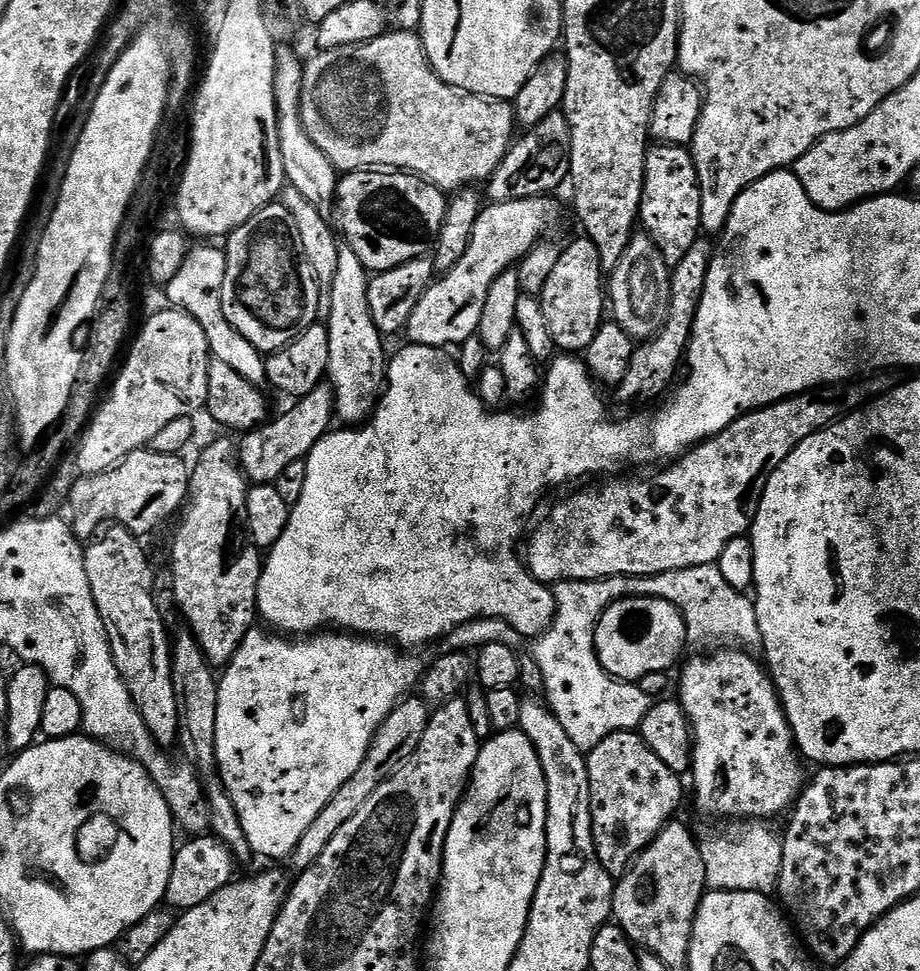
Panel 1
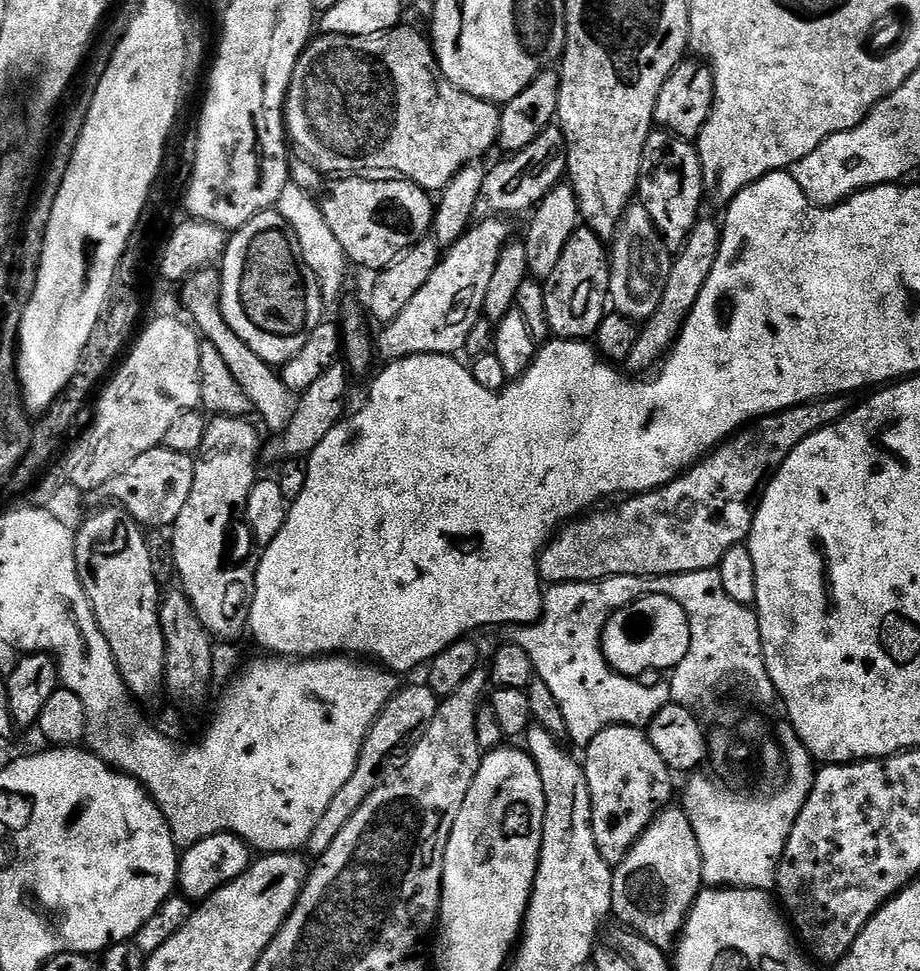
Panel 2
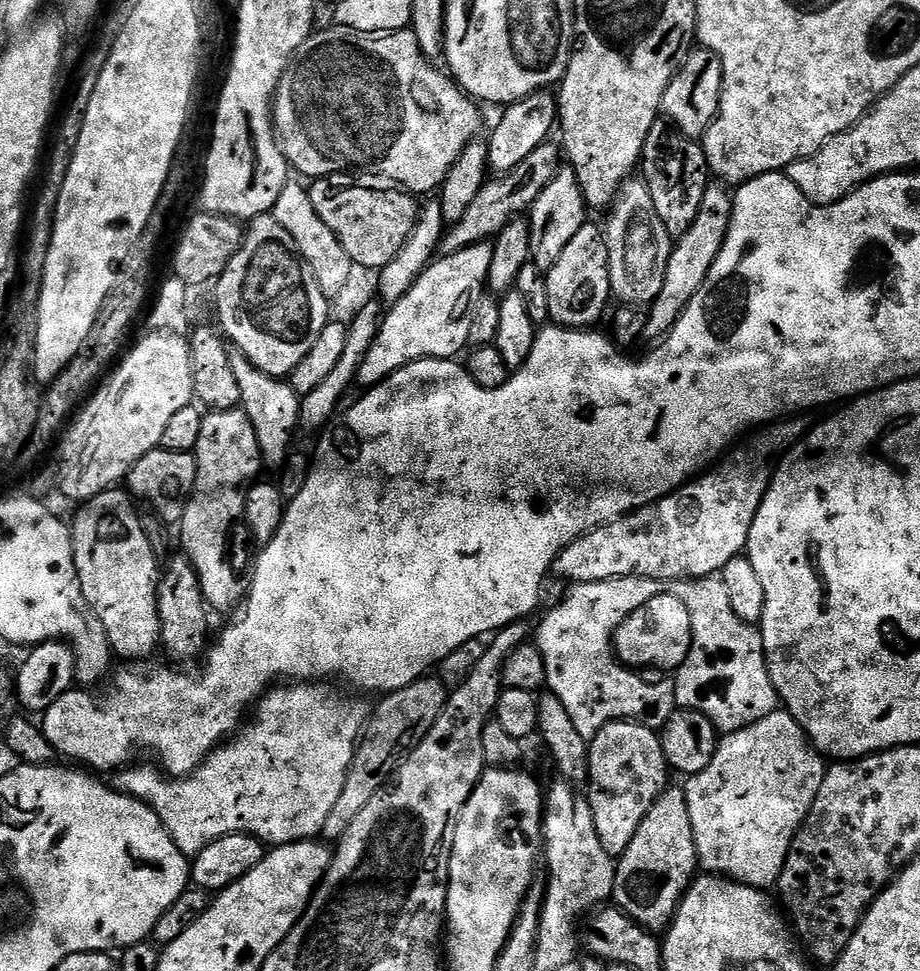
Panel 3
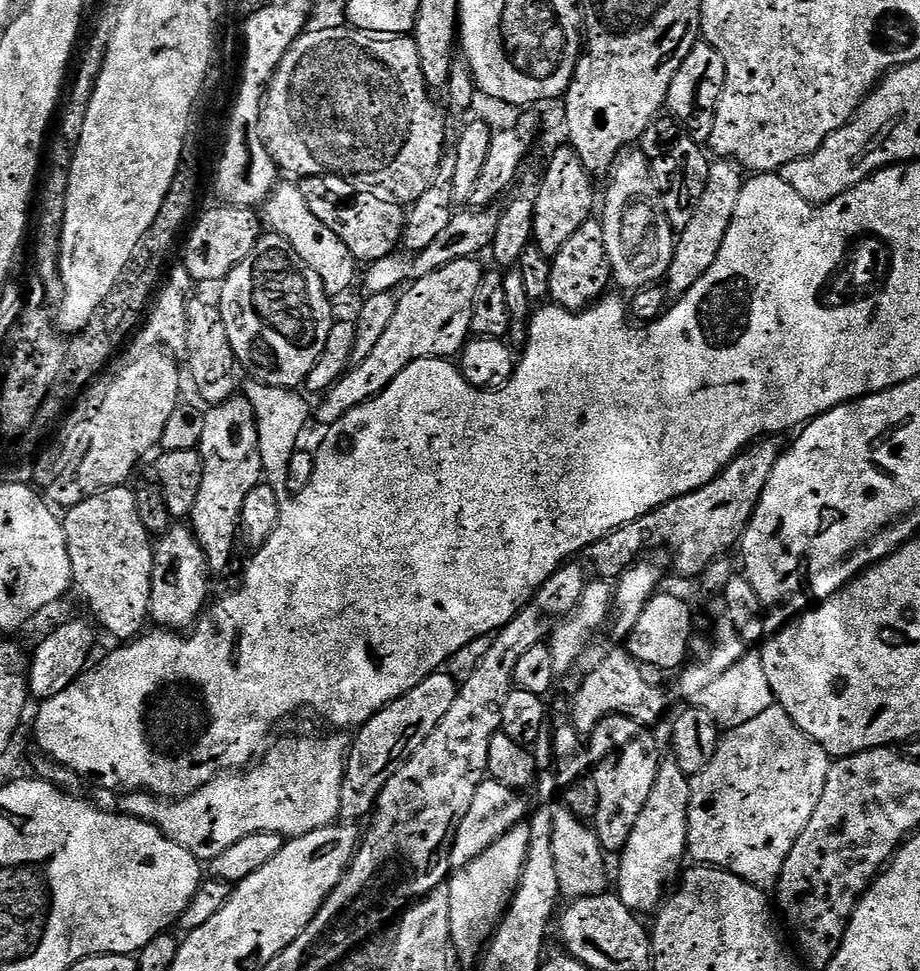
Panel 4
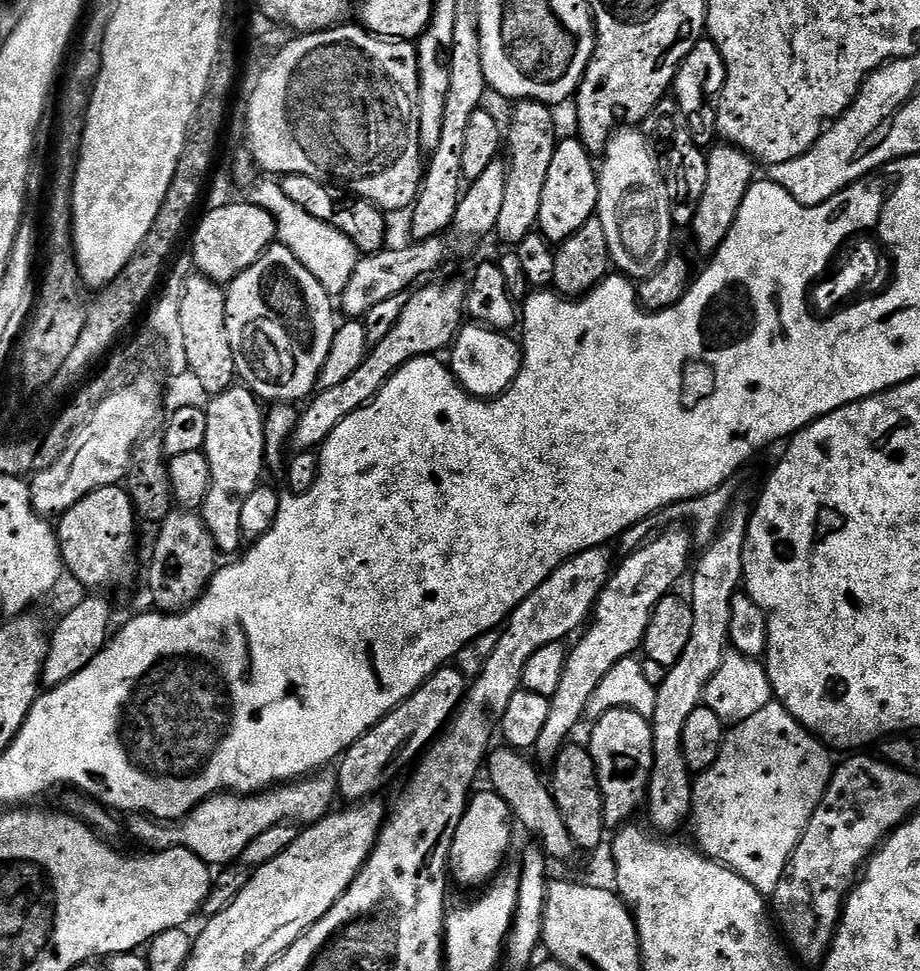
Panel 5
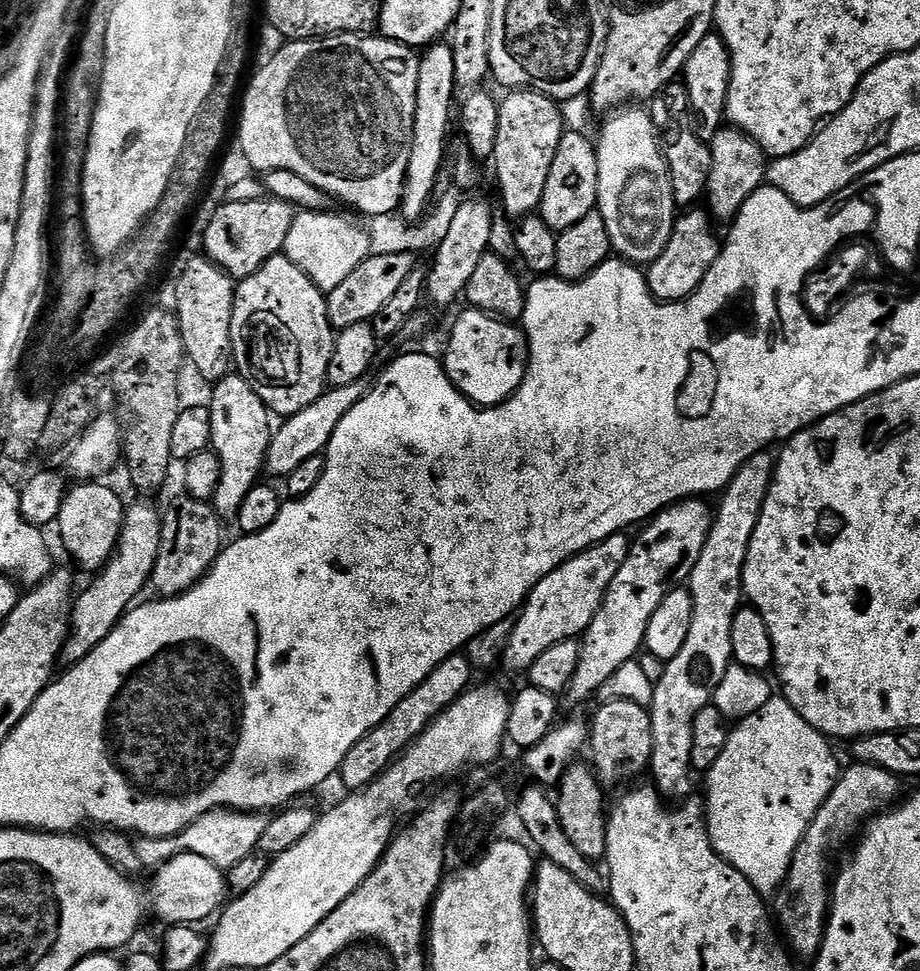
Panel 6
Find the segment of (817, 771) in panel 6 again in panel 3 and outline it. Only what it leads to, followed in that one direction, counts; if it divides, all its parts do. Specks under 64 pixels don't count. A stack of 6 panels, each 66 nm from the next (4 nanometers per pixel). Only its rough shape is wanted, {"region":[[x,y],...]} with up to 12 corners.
{"region":[[787,710],[683,785],[699,867],[775,889],[825,757]]}

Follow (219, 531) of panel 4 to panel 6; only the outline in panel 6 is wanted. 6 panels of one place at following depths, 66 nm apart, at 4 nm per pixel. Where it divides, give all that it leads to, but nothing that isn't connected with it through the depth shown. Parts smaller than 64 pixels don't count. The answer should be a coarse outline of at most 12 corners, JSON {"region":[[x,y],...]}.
{"region":[[239,374],[215,381],[210,503],[240,511],[265,471],[273,417]]}

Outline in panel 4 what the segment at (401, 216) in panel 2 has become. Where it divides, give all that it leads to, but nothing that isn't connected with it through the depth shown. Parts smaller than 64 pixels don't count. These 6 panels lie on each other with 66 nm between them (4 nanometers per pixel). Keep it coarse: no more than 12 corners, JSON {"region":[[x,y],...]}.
{"region":[[323,176],[299,181],[314,218],[367,266],[401,247],[406,212],[360,190],[345,204]]}

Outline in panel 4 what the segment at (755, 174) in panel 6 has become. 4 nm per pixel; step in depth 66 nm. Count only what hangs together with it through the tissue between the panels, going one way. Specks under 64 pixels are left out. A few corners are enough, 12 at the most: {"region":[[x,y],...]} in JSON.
{"region":[[732,160],[709,163],[702,202],[666,277],[669,297],[702,278],[730,230],[745,179]]}

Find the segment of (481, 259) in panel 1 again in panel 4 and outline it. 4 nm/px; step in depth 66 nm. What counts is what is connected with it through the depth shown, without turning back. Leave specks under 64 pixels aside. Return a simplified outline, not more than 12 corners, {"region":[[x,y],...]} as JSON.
{"region":[[476,258],[407,285],[366,362],[314,408],[338,422],[415,360],[470,339]]}

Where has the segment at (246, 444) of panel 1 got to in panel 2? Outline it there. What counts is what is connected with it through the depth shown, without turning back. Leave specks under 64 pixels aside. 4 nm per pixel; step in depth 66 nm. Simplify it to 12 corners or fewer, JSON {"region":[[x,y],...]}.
{"region":[[331,364],[266,452],[307,457],[344,419],[349,369]]}

